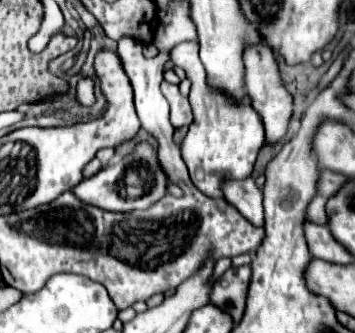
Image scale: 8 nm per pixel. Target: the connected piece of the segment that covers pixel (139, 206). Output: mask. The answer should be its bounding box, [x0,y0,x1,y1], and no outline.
[72,162,168,212]

